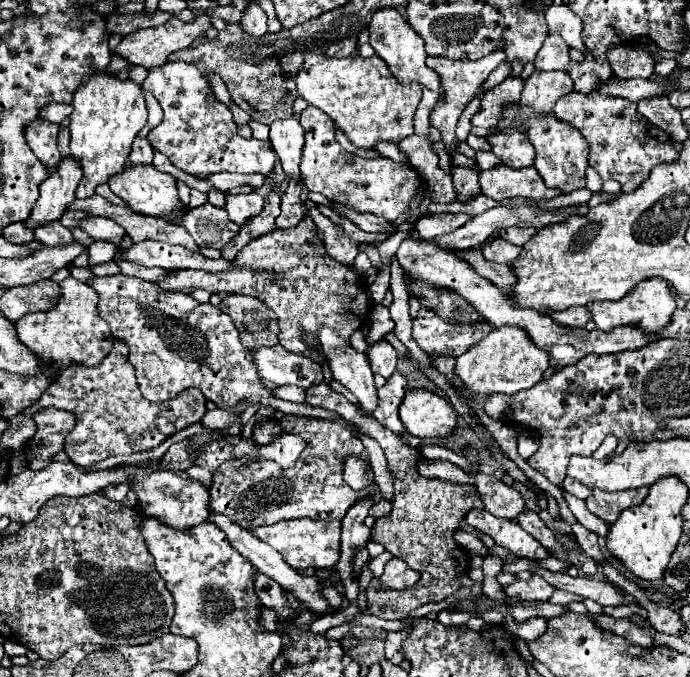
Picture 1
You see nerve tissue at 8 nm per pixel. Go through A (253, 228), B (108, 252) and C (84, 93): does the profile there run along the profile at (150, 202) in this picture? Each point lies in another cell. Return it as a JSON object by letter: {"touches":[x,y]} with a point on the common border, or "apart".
{"A":"apart","B":"apart","C":{"touches":[116,173]}}

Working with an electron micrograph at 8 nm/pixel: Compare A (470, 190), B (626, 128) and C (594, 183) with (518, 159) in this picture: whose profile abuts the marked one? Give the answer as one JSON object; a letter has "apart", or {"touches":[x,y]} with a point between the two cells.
{"A":"apart","B":"apart","C":"apart"}

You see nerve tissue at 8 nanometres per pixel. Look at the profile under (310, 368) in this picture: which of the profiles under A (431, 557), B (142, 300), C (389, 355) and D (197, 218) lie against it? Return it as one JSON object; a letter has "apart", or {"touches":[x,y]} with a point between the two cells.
{"A":{"touches":[315,383]},"B":{"touches":[253,365]},"C":"apart","D":"apart"}

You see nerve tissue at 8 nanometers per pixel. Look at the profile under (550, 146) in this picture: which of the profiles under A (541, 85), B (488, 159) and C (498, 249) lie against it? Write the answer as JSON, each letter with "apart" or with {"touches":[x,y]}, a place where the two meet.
{"A":{"touches":[532,109]},"B":"apart","C":"apart"}

